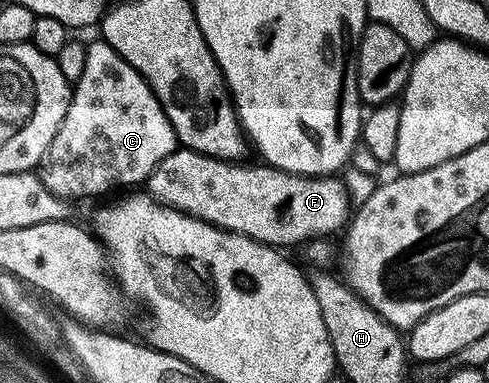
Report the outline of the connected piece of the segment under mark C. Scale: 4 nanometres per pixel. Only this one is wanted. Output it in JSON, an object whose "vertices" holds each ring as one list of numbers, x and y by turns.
{"vertices":[[104,39,96,40,86,44,87,67,83,67,83,75,72,86,67,115,63,115,63,123,59,123,59,131,55,131,55,139,51,139,39,166,39,176,47,191,68,203,75,202,76,197,101,197,120,185,141,185,179,148,171,119,167,119,144,75,135,71]]}

